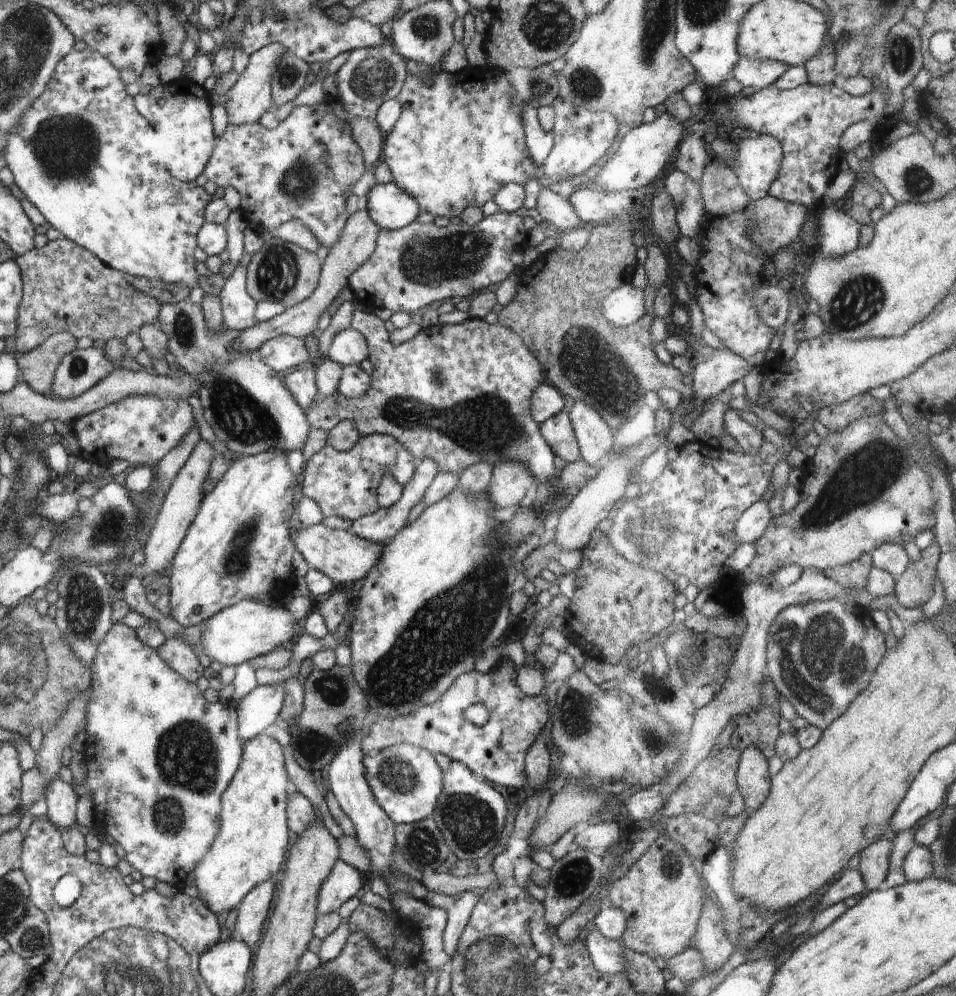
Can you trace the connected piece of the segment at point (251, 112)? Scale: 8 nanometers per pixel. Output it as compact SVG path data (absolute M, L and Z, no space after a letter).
M271 43L250 55L250 62L246 70L239 74L236 84L224 94L226 99L222 106L226 111L228 124L234 124L234 126L258 124L265 113L273 110L271 79L272 74L276 71L276 64L280 56L284 56L284 52L286 52L284 46Z

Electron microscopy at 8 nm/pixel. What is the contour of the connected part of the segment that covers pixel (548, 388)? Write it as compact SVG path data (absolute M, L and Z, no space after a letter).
M545 381L532 394L532 400L530 400L532 418L538 425L542 425L548 418L562 412L564 404L563 395L553 385Z

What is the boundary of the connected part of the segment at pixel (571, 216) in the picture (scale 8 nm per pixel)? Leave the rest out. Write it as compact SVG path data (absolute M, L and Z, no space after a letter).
M544 187L537 199L537 210L544 221L553 225L559 232L574 230L582 225L572 202L565 197L555 194Z

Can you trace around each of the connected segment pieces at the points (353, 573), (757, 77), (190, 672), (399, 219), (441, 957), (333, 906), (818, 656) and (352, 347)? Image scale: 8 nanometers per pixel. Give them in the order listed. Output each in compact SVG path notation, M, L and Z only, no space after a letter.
M324 524L314 526L298 526L290 529L292 544L302 554L306 563L315 570L326 574L334 584L357 582L364 580L368 572L374 568L378 558L382 556L384 543L370 542L362 536L357 536L349 531L332 530Z
M739 56L732 78L735 78L744 87L752 87L756 91L760 91L775 85L776 80L788 68L786 64L774 60L753 60L746 56Z
M182 637L166 638L156 652L165 664L180 674L184 680L196 684L203 676L205 661L198 657Z
M392 182L376 184L364 197L370 218L385 230L399 230L417 220L418 202Z
M392 894L389 898L393 910L395 912L400 912L404 918L408 918L408 921L412 920L418 930L420 930L420 938L422 942L420 962L416 966L416 970L422 974L422 976L430 976L432 972L438 972L444 970L444 968L449 968L450 958L443 949L443 932L446 928L448 922L448 916L446 908L431 908L424 900L415 897L412 898L410 895L404 894Z
M339 859L330 873L322 882L318 892L318 915L337 912L340 906L353 898L362 888L362 878L359 871L352 864Z
M810 600L802 605L791 605L785 610L782 610L777 616L767 635L767 671L766 674L770 676L774 682L776 690L789 704L792 704L797 717L804 718L809 725L816 726L816 728L824 731L838 716L841 716L848 708L849 703L856 698L870 682L876 669L880 666L881 660L887 653L886 643L884 641L885 634L876 627L874 621L868 610L860 605L845 605L838 600Z
M346 328L333 336L328 358L340 365L362 367L363 362L369 358L366 340L354 328Z

